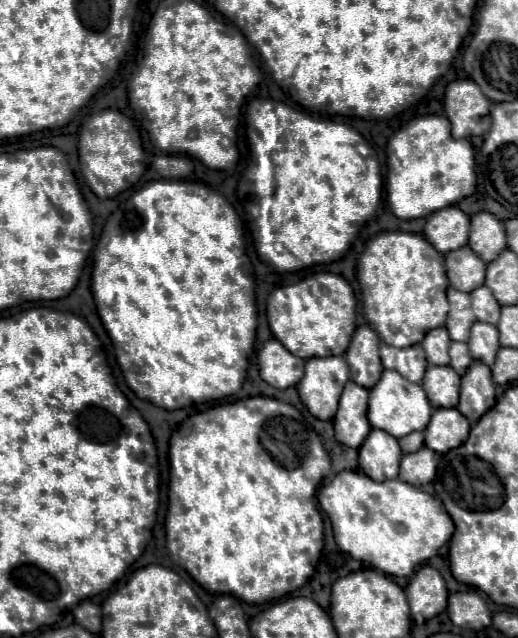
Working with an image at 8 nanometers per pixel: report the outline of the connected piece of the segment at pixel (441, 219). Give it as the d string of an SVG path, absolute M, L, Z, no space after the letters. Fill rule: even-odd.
M452 205L428 217L424 227L424 237L440 253L448 253L468 243L468 231L470 231L470 217L462 213L456 205Z

